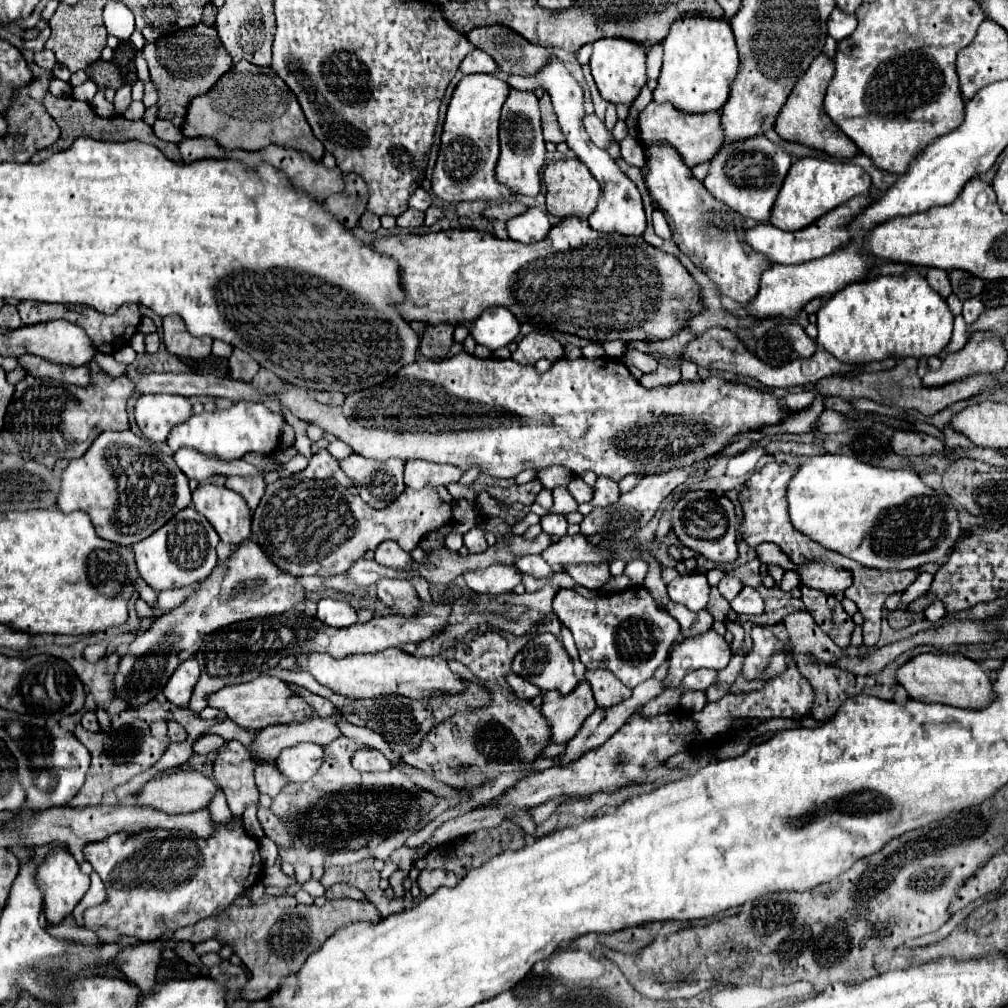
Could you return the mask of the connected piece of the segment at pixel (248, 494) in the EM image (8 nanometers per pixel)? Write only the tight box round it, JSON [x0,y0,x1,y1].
[226,476,266,510]

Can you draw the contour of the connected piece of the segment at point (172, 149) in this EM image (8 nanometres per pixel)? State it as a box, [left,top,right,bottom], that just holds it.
[30,94,182,164]

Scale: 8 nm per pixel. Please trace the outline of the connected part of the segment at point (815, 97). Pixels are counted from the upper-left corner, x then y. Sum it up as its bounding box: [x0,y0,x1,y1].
[774,54,860,158]

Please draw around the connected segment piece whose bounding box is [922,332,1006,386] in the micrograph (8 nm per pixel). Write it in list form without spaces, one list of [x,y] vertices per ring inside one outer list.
[[[976,332],[968,336],[968,342],[958,352],[950,352],[940,370],[928,372],[922,382],[924,386],[942,386],[958,378],[972,374],[994,374],[1006,366],[1006,348],[1002,348],[1002,336],[994,332]]]

